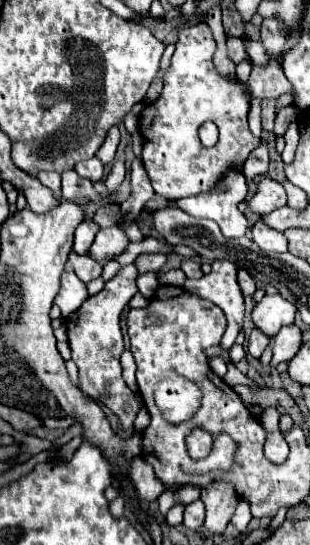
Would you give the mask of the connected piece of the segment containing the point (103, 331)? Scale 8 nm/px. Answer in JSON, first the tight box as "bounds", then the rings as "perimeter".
{"bounds":[68,264,140,434],"perimeter":[[[134,264],[122,266],[120,272],[110,282],[106,282],[100,294],[86,298],[82,308],[78,308],[78,312],[70,314],[68,318],[68,340],[72,348],[72,360],[78,364],[80,390],[92,400],[108,406],[118,416],[120,424],[124,426],[128,434],[136,434],[134,420],[140,410],[140,402],[122,378],[120,354],[124,350],[124,336],[122,336],[120,316],[124,308],[128,306],[130,298],[138,292],[136,278],[138,278],[138,272]]]}

